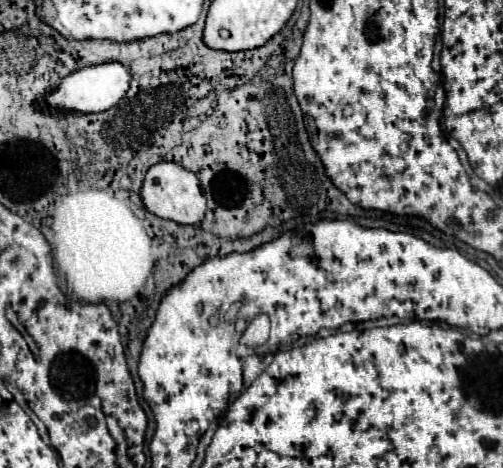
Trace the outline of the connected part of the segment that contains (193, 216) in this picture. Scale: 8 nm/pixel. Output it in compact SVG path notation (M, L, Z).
M159 162L147 170L141 186L141 198L151 214L183 226L201 224L205 218L205 196L201 192L197 176L175 162Z

